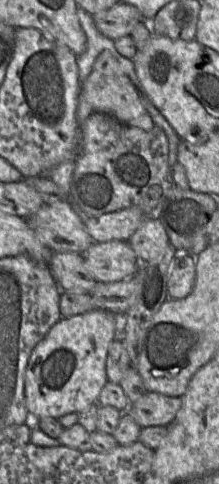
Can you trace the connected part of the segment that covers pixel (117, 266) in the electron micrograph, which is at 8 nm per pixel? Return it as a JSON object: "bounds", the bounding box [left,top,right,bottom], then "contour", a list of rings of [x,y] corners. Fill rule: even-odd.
{"bounds":[82,241,140,282],"contour":[[[127,241],[93,242],[82,255],[97,282],[122,281],[133,277],[140,268],[140,261]]]}

